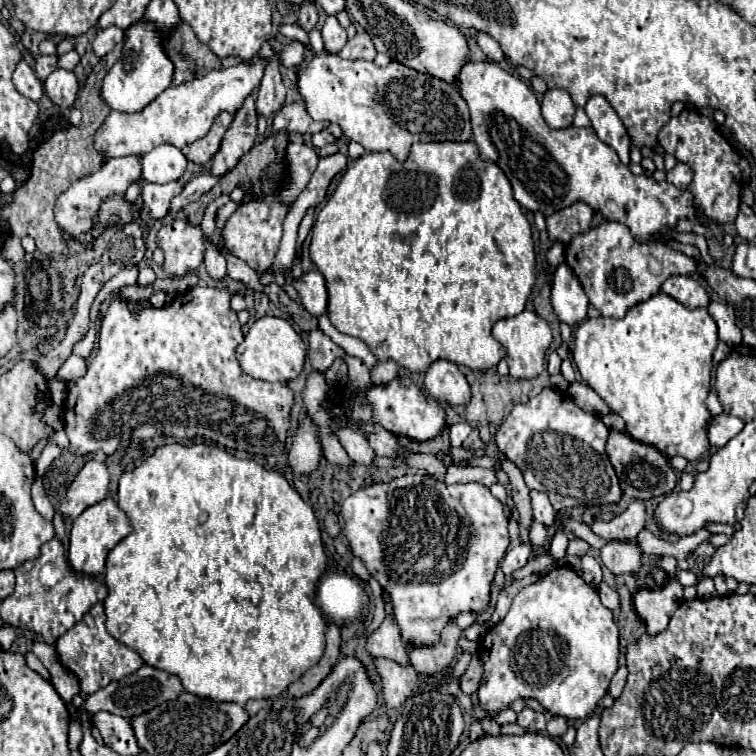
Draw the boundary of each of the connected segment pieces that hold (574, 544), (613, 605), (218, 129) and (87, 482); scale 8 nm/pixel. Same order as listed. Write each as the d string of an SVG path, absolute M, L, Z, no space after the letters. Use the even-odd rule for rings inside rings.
M572 538L570 540L570 544L568 544L568 554L572 554L572 556L584 556L586 552L588 552L588 544L584 542L584 540L580 540L580 538Z
M600 584L598 586L598 594L600 594L600 600L602 600L602 604L608 608L608 610L616 610L616 608L620 608L620 598L618 598L618 594L614 592L614 588L610 588L608 584Z
M220 112L216 116L210 132L204 138L192 142L192 144L186 144L182 148L182 154L190 162L194 162L194 164L206 164L218 152L220 140L222 140L222 136L224 136L224 132L226 132L226 128L228 128L230 122L232 122L232 116L228 112Z
M90 460L78 472L74 482L68 488L66 498L62 500L62 514L68 518L78 518L86 508L102 502L108 496L110 486L110 472L106 464Z

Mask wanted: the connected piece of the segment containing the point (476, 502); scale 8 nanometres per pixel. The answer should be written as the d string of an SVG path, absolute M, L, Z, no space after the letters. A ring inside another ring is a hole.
M408 474L386 484L374 482L354 492L344 500L342 514L352 554L364 562L366 570L392 598L394 618L406 648L412 644L436 644L446 620L460 612L486 610L494 572L510 544L504 504L490 494L488 486L478 482L448 486L428 474Z

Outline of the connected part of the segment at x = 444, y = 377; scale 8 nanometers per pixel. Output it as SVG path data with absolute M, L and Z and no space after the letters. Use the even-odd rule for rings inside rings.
M436 360L430 364L424 378L424 392L440 402L450 404L452 408L468 404L470 400L470 386L464 374L454 362L448 360Z

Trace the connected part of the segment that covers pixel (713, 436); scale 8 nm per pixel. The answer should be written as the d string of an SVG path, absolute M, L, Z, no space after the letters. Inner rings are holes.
M720 414L714 416L712 422L708 424L708 438L710 444L716 448L726 446L736 434L740 434L744 428L744 422L738 416L730 416L730 414Z

